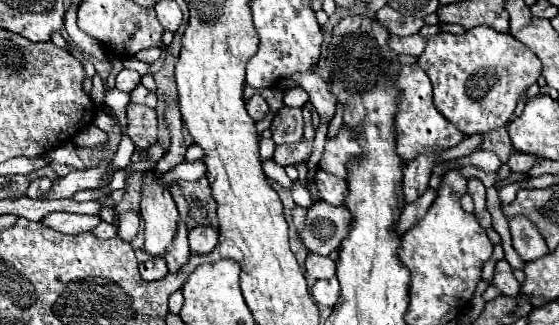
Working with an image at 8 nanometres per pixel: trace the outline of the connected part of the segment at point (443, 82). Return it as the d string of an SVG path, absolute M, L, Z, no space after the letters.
M477 26L463 36L447 32L429 36L419 68L431 78L435 108L465 136L489 134L505 126L519 94L541 76L541 60L523 42L489 26Z

